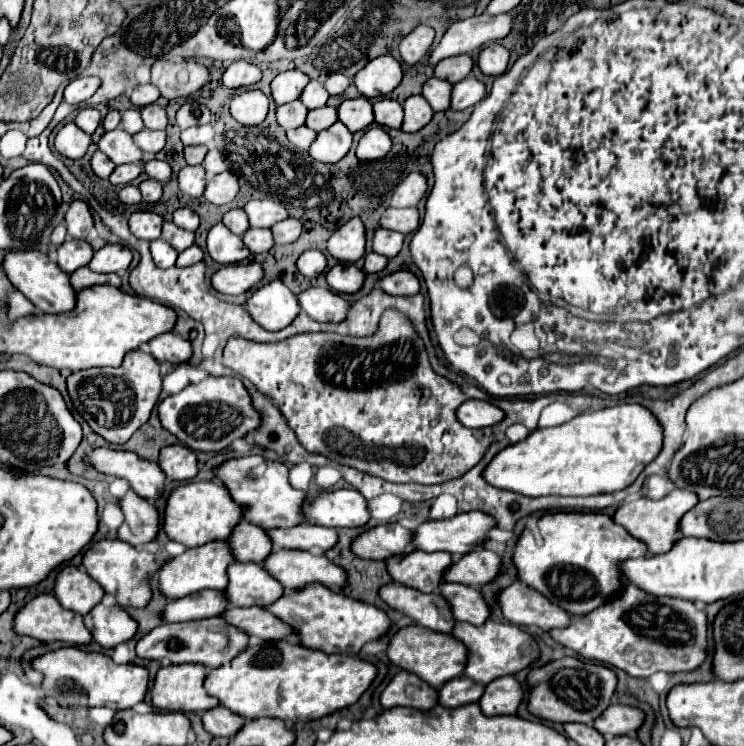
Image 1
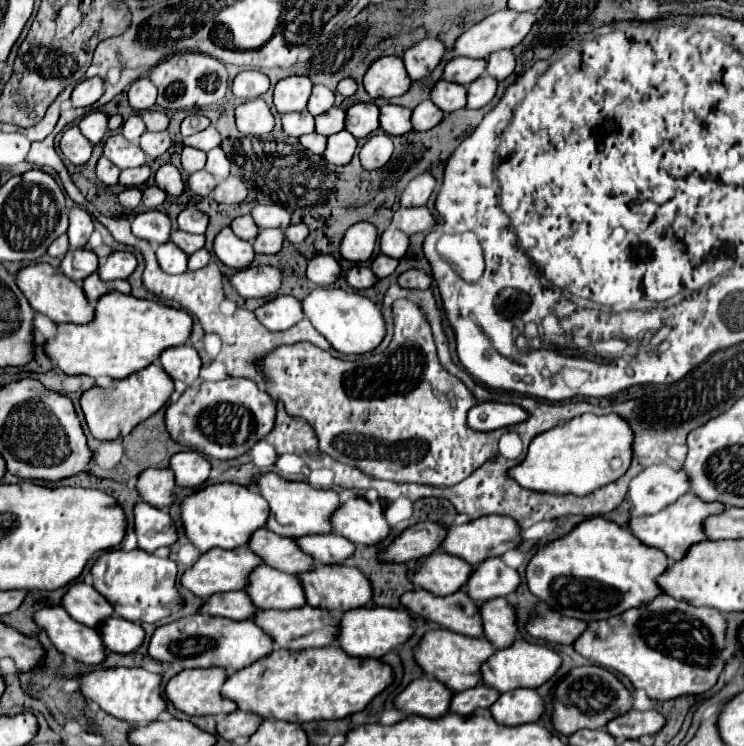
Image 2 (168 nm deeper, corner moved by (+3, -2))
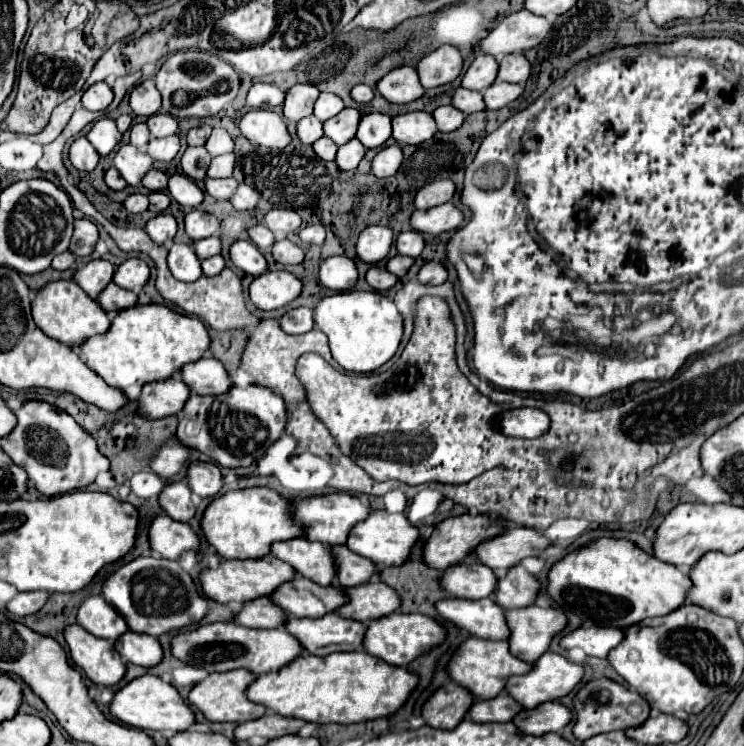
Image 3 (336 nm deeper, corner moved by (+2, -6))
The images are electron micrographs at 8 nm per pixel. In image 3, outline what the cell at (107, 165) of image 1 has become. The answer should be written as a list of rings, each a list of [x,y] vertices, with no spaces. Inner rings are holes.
[[[110,167],[108,171],[106,171],[106,185],[110,187],[110,189],[114,189],[114,191],[120,191],[120,189],[124,189],[126,187],[126,181],[122,181],[122,175],[118,173],[118,169],[114,169],[114,167]]]

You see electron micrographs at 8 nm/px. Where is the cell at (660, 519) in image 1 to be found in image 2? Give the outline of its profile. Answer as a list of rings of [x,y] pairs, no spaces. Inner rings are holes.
[[[687,493],[685,497],[679,497],[673,505],[661,509],[659,513],[655,515],[645,515],[645,517],[633,517],[629,521],[629,531],[639,539],[643,541],[645,545],[651,545],[651,547],[657,547],[661,549],[667,559],[673,563],[673,561],[679,561],[685,551],[693,545],[693,543],[699,543],[705,539],[705,533],[701,529],[701,523],[707,515],[713,515],[713,513],[721,513],[725,509],[725,505],[721,503],[705,503],[701,501],[697,495],[693,493]]]

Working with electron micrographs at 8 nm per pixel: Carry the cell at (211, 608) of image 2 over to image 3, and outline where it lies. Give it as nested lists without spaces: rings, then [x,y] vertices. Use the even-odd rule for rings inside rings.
[[[260,597],[244,603],[244,607],[236,613],[236,623],[244,627],[262,627],[262,629],[278,629],[282,621],[286,621],[286,613],[272,599]]]

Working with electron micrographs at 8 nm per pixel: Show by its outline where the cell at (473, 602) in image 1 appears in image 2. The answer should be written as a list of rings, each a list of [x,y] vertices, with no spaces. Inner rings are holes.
[[[505,597],[485,601],[483,605],[479,605],[479,613],[483,621],[483,633],[495,649],[503,649],[509,645],[509,641],[515,639],[515,613]]]

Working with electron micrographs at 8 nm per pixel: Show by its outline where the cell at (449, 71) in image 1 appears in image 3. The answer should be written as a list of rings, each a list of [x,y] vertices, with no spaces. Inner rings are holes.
[[[480,53],[468,67],[462,79],[462,87],[472,91],[486,91],[498,77],[498,61],[492,55]]]

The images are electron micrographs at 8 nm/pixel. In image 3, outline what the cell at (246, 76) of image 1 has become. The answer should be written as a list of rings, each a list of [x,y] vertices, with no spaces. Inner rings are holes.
[[[258,83],[250,89],[248,93],[248,99],[246,99],[246,105],[248,107],[282,107],[286,99],[286,91],[274,87],[274,85],[268,85],[268,83]]]

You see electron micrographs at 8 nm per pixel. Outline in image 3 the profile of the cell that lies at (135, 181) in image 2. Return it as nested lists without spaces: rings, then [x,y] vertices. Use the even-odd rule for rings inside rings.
[[[150,169],[142,181],[142,187],[150,191],[166,191],[166,185],[168,185],[168,173],[160,169]]]

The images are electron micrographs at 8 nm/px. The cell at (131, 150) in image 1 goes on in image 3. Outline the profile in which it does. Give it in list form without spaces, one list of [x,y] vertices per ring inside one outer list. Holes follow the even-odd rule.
[[[120,145],[114,157],[114,167],[120,171],[120,175],[126,179],[128,185],[140,187],[142,177],[150,171],[154,159],[148,153],[142,153],[134,145]]]

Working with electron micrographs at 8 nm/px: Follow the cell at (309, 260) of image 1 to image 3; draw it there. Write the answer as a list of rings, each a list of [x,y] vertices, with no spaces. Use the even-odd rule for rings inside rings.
[[[346,255],[324,259],[320,265],[320,281],[324,287],[334,291],[346,291],[354,287],[358,281],[358,269],[354,259]]]

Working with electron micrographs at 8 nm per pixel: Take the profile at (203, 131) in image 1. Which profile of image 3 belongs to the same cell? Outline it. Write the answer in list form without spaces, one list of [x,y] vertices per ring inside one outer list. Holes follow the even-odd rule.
[[[216,127],[216,129],[212,129],[210,139],[206,141],[206,149],[208,149],[210,155],[216,157],[216,155],[222,155],[222,153],[230,153],[230,151],[234,149],[234,141],[232,141],[232,137],[228,135],[226,129]]]

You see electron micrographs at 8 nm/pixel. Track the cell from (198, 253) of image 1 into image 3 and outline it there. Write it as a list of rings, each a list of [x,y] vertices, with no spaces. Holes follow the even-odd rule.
[[[220,255],[202,261],[202,271],[204,271],[204,275],[210,275],[210,277],[212,277],[212,275],[218,275],[224,267],[226,267],[226,261],[224,261],[224,257],[220,257]]]

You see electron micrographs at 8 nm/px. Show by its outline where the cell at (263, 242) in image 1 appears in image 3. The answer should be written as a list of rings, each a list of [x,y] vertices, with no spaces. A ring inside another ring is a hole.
[[[288,239],[276,241],[274,247],[272,247],[272,255],[282,265],[298,265],[298,263],[304,261],[304,249],[298,247],[298,245],[294,245]]]

